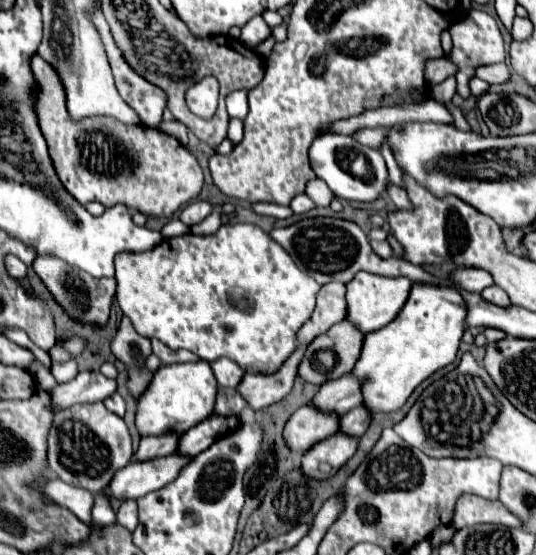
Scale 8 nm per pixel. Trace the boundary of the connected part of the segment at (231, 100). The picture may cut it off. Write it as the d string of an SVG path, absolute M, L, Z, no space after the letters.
M235 90L227 96L227 112L231 118L245 118L249 114L249 90Z

